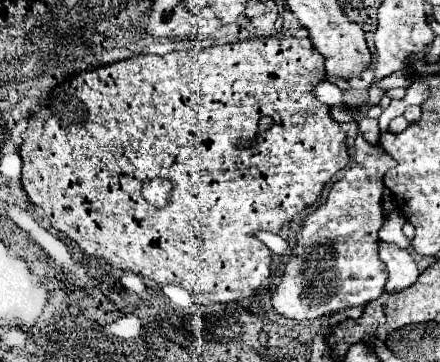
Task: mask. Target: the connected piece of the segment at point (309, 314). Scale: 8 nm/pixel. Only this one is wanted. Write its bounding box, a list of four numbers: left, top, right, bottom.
[272,134,394,320]

